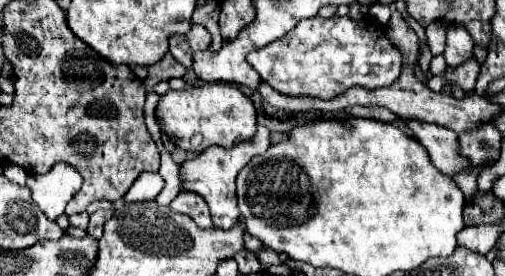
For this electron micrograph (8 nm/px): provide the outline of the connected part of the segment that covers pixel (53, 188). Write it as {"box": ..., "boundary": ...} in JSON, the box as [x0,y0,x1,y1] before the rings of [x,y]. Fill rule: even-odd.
{"box":[26,162,82,220],"boundary":[[[60,162],[48,174],[28,176],[26,186],[32,190],[32,200],[40,206],[40,210],[50,220],[56,220],[64,214],[66,204],[80,190],[82,176],[76,168]]]}

